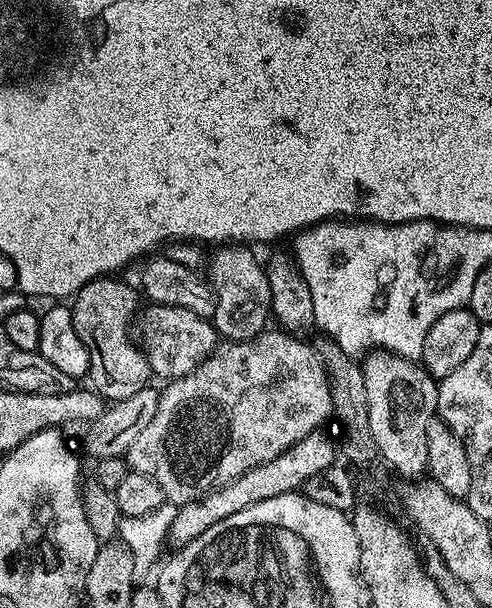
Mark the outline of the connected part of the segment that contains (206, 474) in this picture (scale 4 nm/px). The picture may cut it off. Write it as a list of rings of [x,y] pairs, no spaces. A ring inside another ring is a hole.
[[[271,331],[258,332],[248,340],[228,340],[220,343],[192,372],[170,381],[160,391],[157,410],[153,414],[149,426],[145,426],[145,430],[141,430],[141,434],[137,434],[137,438],[125,453],[125,459],[130,471],[145,474],[149,478],[153,478],[153,482],[157,482],[157,486],[161,486],[164,501],[178,506],[190,500],[196,500],[198,496],[204,496],[206,492],[212,492],[215,488],[225,486],[229,482],[233,482],[233,478],[241,478],[241,474],[245,474],[245,470],[253,470],[253,466],[261,466],[265,462],[269,462],[269,458],[277,458],[277,454],[289,450],[289,446],[293,446],[293,442],[305,438],[310,432],[320,431],[324,427],[323,423],[327,419],[329,421],[332,419],[331,387],[327,381],[327,372],[314,347],[310,343],[306,344],[305,341],[298,340],[300,337],[290,331]]]

